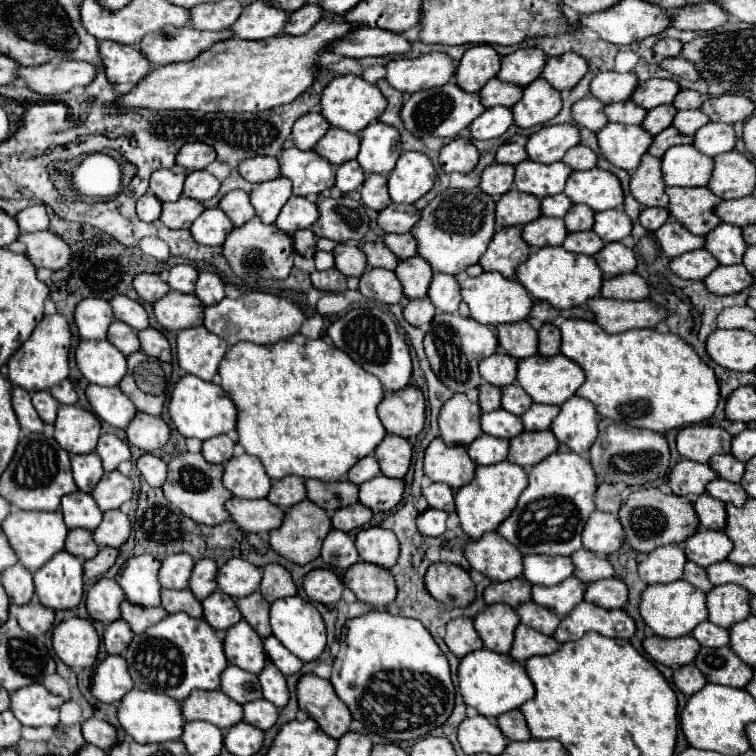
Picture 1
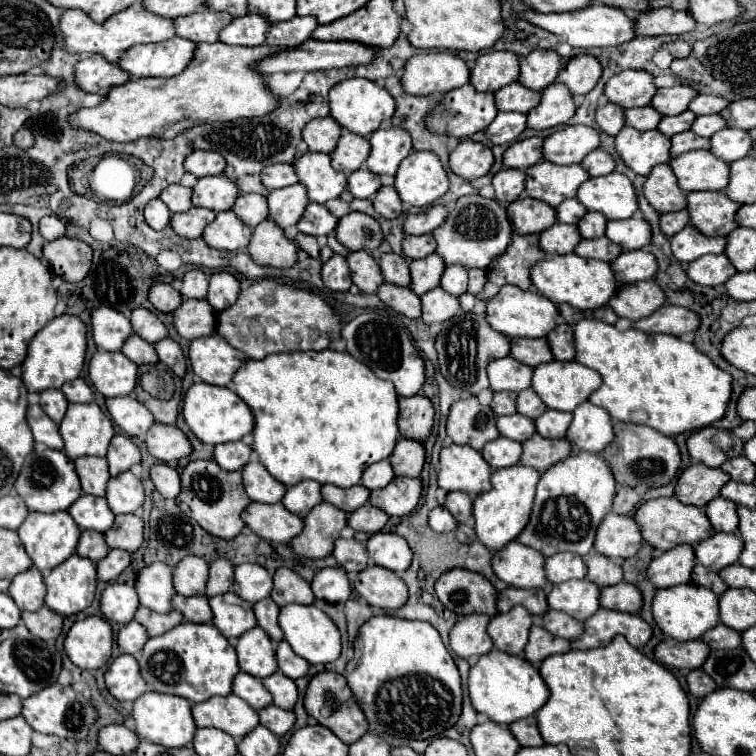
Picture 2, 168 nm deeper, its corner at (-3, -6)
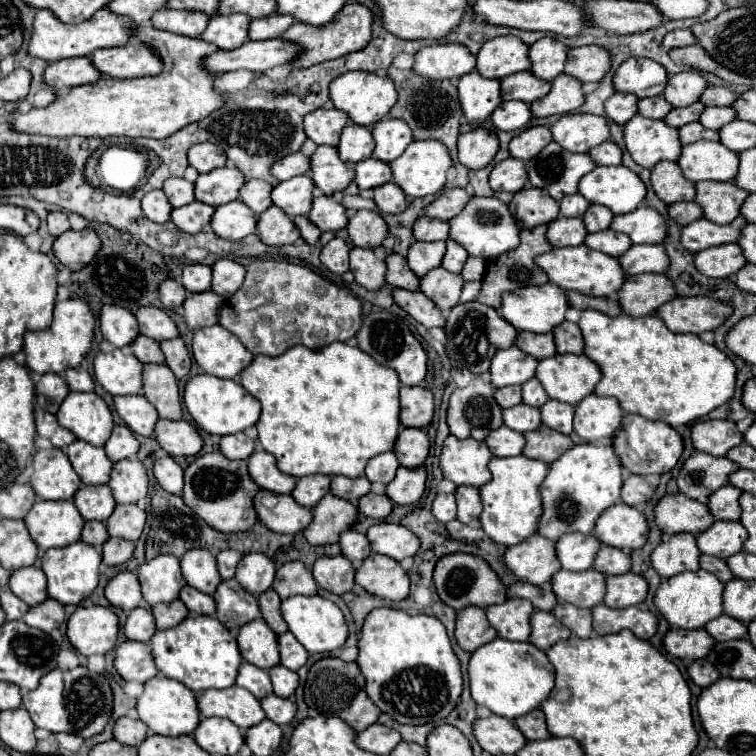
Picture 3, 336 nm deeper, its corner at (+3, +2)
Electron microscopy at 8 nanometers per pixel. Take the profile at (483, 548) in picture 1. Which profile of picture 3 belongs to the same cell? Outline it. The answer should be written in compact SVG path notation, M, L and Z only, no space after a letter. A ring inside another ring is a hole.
M533 535L529 537L529 541L509 547L503 561L515 573L517 579L529 581L539 587L549 583L551 577L561 569L555 551L555 541L543 535Z

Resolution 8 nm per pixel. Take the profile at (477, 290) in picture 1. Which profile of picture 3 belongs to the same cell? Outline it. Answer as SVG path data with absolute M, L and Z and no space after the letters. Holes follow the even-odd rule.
M545 283L541 287L531 285L527 289L505 293L499 313L519 331L549 333L565 321L567 309L569 301L565 291L557 285Z

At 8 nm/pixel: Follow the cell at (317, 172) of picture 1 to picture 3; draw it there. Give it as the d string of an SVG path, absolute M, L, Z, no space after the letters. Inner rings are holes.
M317 147L311 163L311 179L325 195L343 191L355 181L355 167L339 159L337 147Z

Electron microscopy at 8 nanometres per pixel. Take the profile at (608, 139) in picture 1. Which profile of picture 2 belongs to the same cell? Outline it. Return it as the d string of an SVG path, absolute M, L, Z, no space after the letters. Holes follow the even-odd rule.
M623 127L615 137L615 151L623 163L637 175L647 175L657 163L667 163L669 157L669 137L653 131L637 131L633 127Z

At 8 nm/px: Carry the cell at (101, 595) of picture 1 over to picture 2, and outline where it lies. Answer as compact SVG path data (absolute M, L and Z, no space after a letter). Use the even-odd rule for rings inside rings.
M109 583L101 593L101 613L107 621L125 625L133 619L137 609L137 593L131 585L125 583Z

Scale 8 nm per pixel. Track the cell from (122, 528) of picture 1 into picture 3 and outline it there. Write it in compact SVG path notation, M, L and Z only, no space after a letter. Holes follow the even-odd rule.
M117 505L113 515L105 521L111 537L123 537L127 541L137 541L145 527L145 511L137 505Z

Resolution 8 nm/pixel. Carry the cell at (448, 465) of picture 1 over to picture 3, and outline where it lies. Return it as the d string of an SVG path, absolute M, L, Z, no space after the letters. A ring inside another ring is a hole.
M449 435L443 453L441 453L441 469L445 479L459 485L473 485L481 487L487 481L491 481L491 471L487 469L487 463L491 459L491 451L485 445L485 441L475 439L457 439L455 435Z

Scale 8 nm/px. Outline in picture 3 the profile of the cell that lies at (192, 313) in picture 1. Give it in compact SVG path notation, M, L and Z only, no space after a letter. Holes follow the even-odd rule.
M213 289L189 295L187 301L183 303L183 309L185 309L183 319L191 331L199 327L211 327L219 323L221 305L223 305L223 299Z

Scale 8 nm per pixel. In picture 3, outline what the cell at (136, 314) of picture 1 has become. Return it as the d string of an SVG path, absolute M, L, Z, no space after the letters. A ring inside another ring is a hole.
M143 307L135 313L141 333L155 339L155 341L167 341L167 339L175 339L179 337L179 329L175 325L175 321L157 307Z

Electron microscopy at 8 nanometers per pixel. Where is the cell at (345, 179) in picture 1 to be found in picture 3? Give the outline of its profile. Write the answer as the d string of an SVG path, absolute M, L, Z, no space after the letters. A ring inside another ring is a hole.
M369 157L361 163L355 165L355 171L357 171L357 177L355 177L355 183L359 185L359 189L375 189L379 185L385 185L391 181L393 173L391 173L391 167L375 157Z

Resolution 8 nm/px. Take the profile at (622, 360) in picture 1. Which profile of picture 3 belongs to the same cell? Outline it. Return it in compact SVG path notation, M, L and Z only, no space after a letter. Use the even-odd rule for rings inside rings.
M585 309L581 313L579 327L585 339L585 355L593 359L603 373L603 379L597 383L595 393L603 397L617 397L625 413L637 413L645 419L665 421L671 427L679 427L705 417L719 405L727 403L735 393L735 363L715 345L703 343L697 335L671 333L657 315L631 317L623 313L617 317L609 317L601 311Z

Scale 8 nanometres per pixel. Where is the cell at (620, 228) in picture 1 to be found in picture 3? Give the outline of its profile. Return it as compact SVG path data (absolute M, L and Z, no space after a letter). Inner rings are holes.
M637 207L631 213L617 215L611 229L627 233L633 243L663 243L667 237L667 223L663 215L651 207Z

